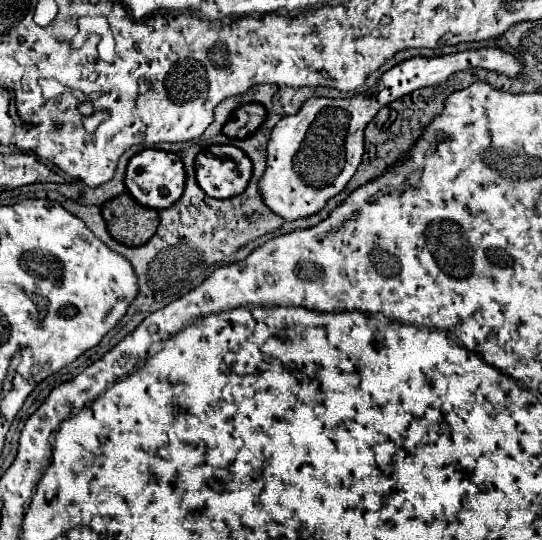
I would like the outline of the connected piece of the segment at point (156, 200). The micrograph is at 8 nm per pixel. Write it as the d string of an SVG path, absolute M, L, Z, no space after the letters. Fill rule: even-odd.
M142 150L140 154L136 154L126 170L126 188L128 192L134 196L134 200L138 200L138 204L144 204L148 208L168 208L172 206L184 192L184 182L186 182L186 172L184 172L184 164L180 160L178 154L172 152L164 152L164 150ZM166 188L168 194L162 196L160 190Z

